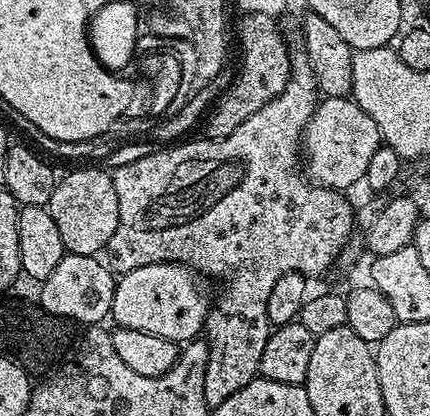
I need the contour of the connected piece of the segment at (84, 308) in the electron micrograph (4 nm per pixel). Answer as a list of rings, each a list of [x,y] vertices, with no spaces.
[[[74,252],[66,254],[63,262],[55,266],[51,278],[40,281],[41,297],[39,303],[51,314],[62,316],[64,320],[76,322],[81,326],[97,326],[108,321],[113,311],[115,298],[115,272],[108,263],[100,264],[97,256],[84,256]]]

